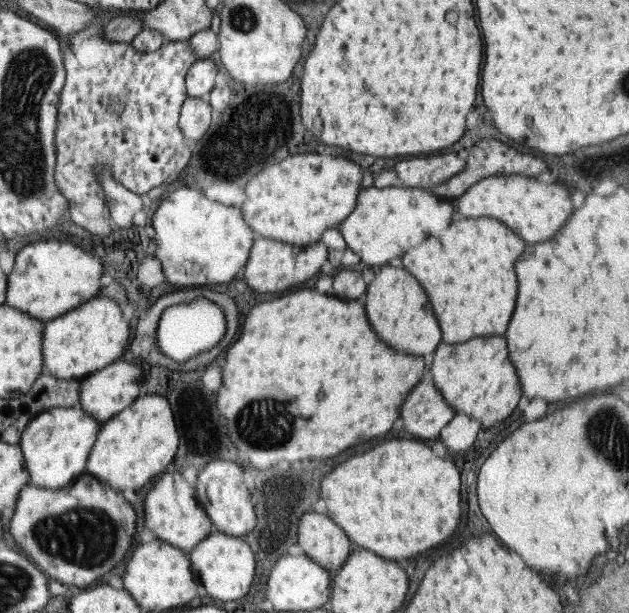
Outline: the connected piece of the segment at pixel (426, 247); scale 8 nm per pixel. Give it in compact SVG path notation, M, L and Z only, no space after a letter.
M457 216L436 237L428 237L418 247L401 257L408 269L428 293L434 315L442 329L442 341L462 343L480 335L504 335L516 301L516 273L514 263L522 255L527 243L506 224L493 217L461 218Z

